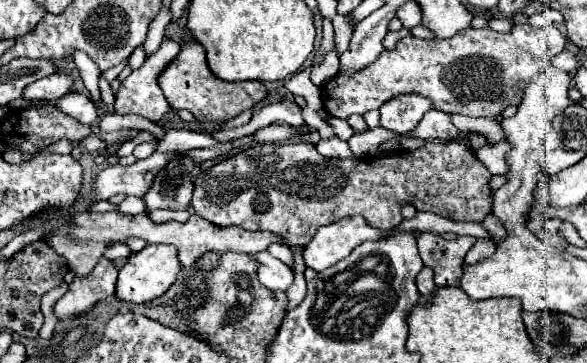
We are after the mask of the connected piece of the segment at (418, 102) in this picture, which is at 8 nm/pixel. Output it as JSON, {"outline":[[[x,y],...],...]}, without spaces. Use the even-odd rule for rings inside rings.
{"outline":[[[400,94],[380,106],[380,126],[404,134],[404,130],[412,130],[432,108],[432,102],[422,94]]]}

